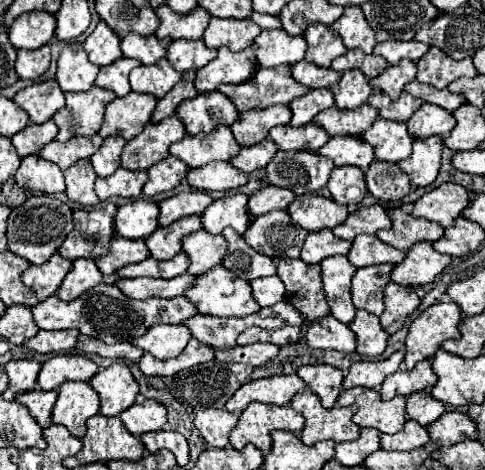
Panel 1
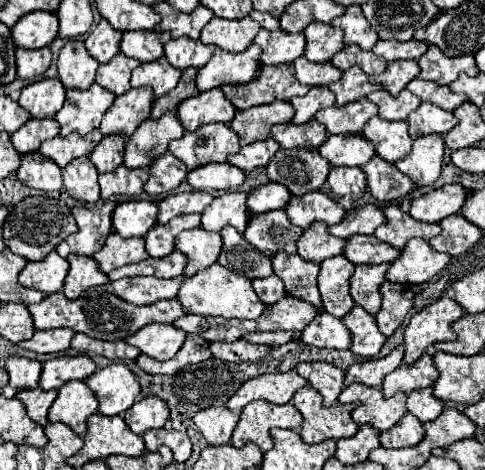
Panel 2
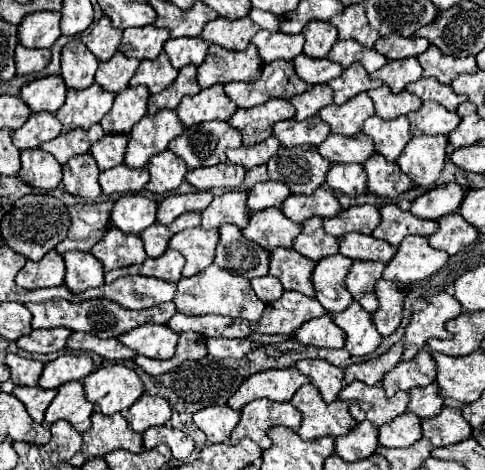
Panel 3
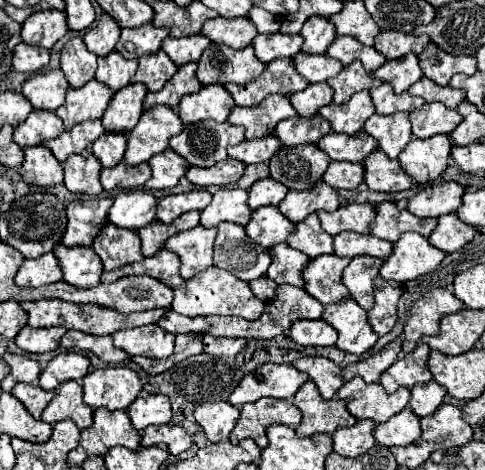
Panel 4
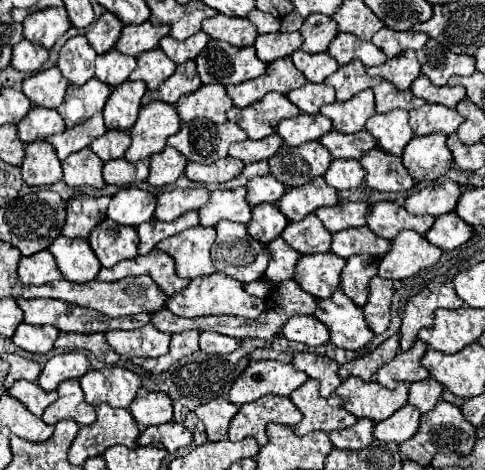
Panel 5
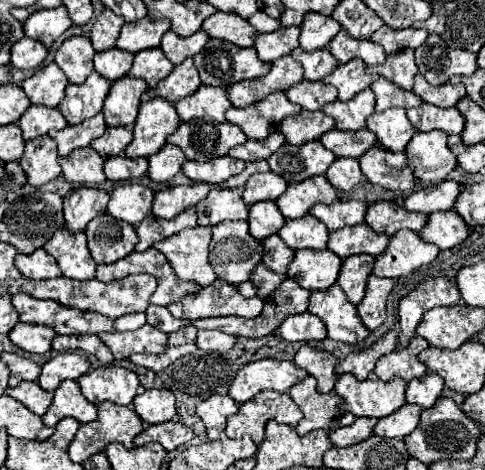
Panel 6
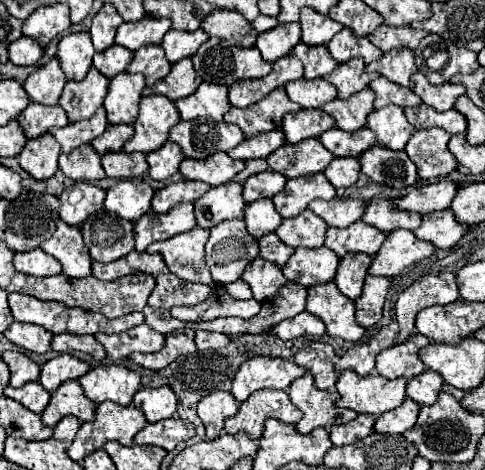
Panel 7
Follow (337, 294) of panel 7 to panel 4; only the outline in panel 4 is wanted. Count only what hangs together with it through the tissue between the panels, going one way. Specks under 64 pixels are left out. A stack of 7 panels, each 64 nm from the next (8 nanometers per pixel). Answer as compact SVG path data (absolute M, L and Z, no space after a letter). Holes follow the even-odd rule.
M352 298L326 304L320 318L338 332L336 348L344 352L364 354L378 340L366 320L366 310L360 308Z

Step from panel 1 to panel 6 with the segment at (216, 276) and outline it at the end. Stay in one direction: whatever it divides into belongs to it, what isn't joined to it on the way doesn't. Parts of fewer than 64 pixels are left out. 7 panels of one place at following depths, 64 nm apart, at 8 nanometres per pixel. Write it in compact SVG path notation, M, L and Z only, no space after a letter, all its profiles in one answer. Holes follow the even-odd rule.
M214 280L210 286L204 286L204 292L200 296L186 296L184 300L170 304L168 310L176 318L184 320L198 320L198 318L216 318L216 316L240 316L240 318L256 318L262 312L262 300L258 296L244 298L236 294L236 288L232 284L224 284L224 280Z

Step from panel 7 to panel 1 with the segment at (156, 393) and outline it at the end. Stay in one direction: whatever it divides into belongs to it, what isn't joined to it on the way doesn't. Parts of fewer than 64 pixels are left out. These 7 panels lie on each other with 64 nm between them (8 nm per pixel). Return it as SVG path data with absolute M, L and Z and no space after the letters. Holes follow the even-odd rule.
M144 400L142 404L134 404L120 414L124 426L138 438L146 432L162 430L166 424L166 408L158 400Z

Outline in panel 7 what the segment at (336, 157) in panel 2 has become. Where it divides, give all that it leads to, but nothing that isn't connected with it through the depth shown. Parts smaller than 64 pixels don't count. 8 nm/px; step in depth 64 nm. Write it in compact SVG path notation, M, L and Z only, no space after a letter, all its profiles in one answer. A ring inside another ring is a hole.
M330 128L320 136L320 142L334 156L354 156L358 158L364 150L376 144L376 134L370 128L360 128L356 132L346 132L340 128Z

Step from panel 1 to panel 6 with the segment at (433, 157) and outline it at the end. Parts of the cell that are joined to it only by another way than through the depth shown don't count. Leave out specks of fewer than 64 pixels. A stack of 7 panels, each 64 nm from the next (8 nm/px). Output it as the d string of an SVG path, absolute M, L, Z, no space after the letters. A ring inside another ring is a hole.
M440 130L416 132L406 146L406 156L420 182L442 182L454 168L456 156L446 146L448 134Z

